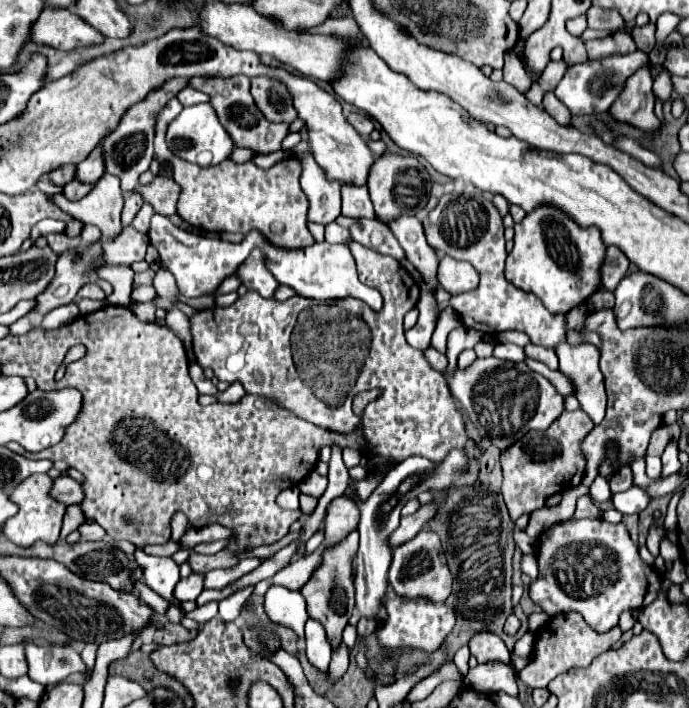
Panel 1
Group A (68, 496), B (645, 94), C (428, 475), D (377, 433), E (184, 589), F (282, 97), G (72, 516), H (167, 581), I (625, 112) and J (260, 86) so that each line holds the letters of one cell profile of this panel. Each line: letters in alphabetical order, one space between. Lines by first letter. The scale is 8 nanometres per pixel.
A
B I
C
D
E
F J
G
H

